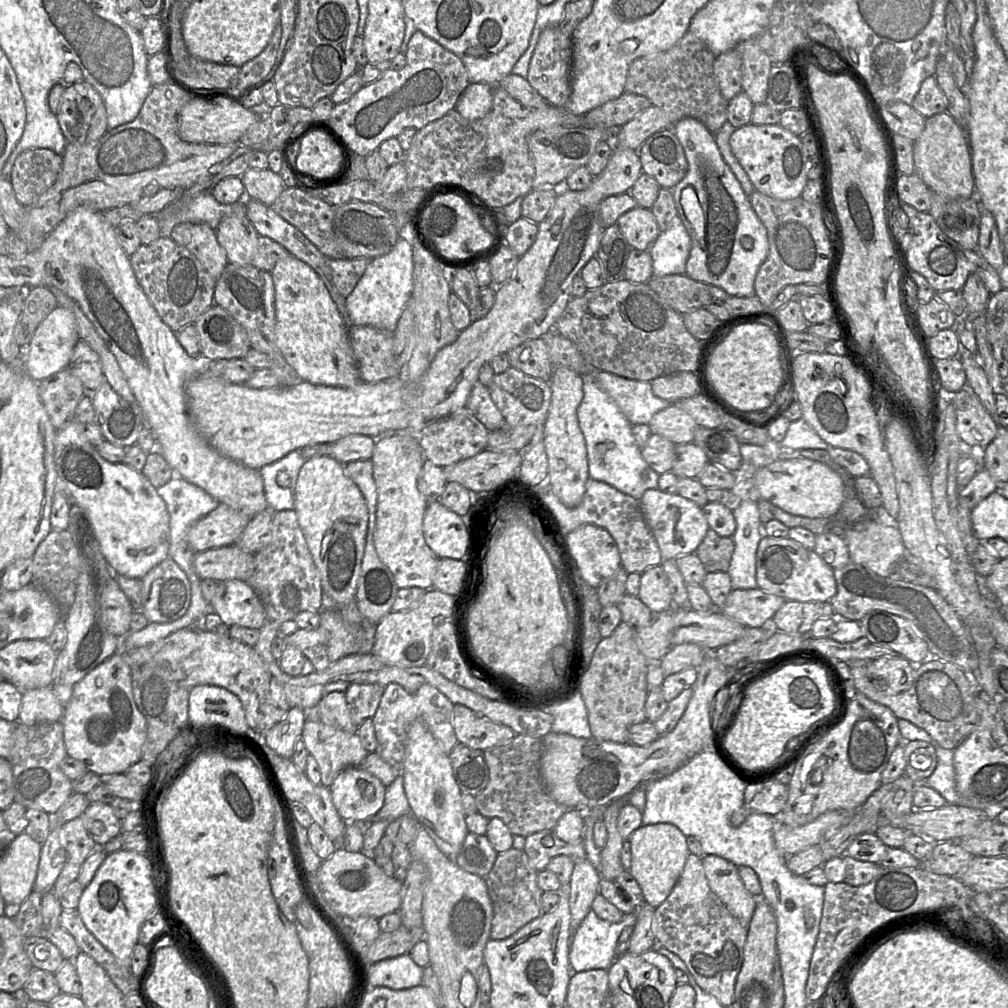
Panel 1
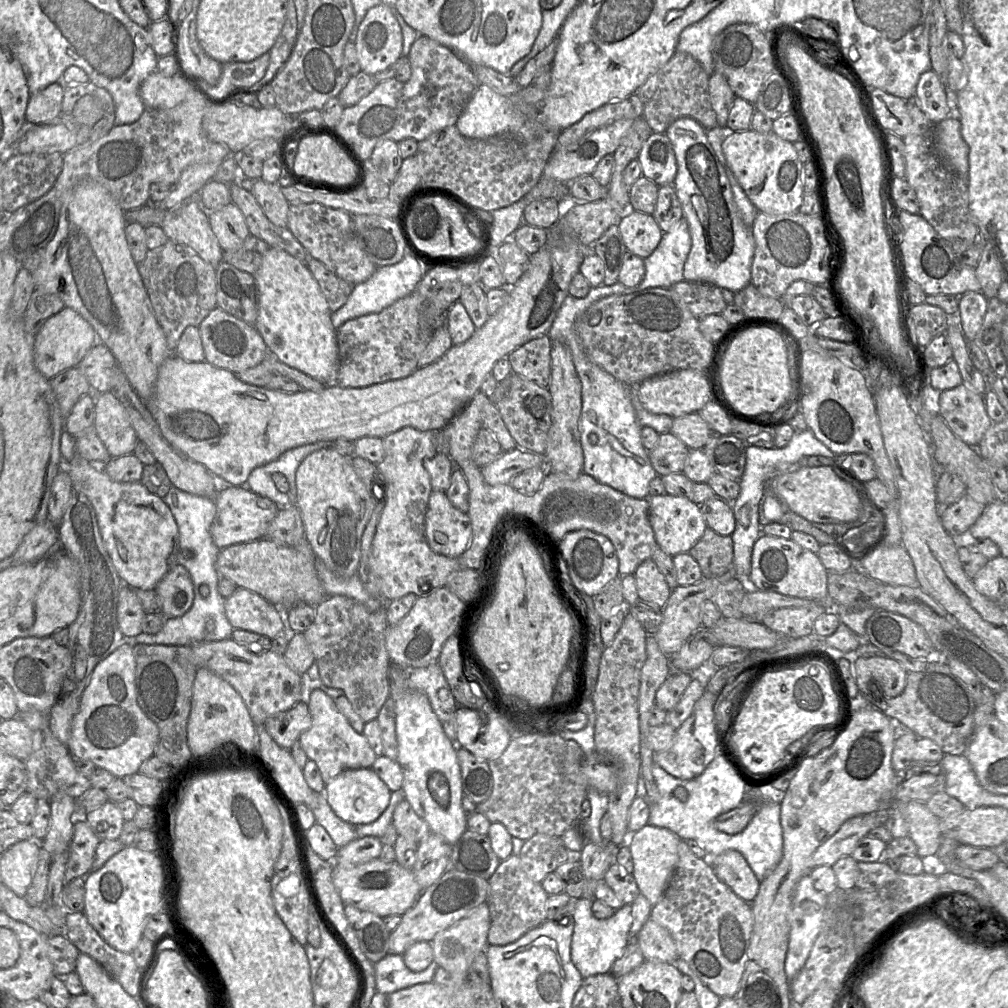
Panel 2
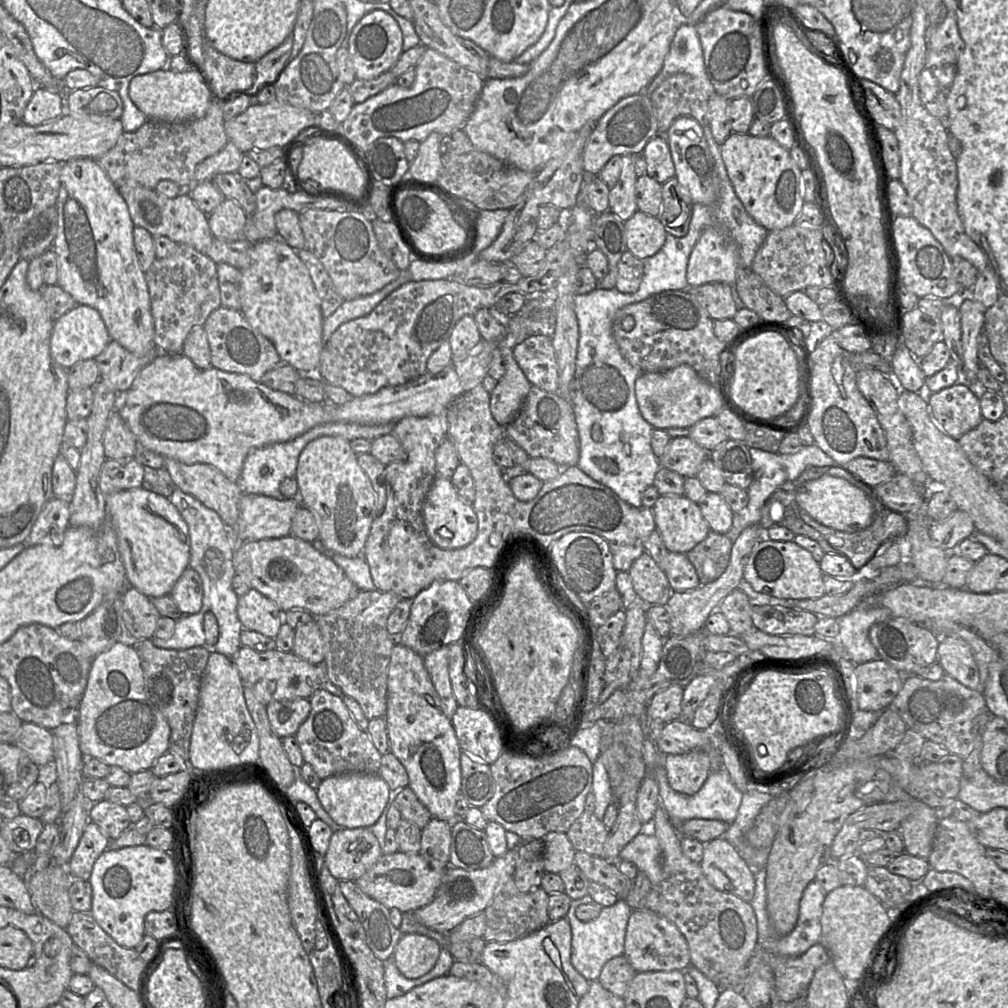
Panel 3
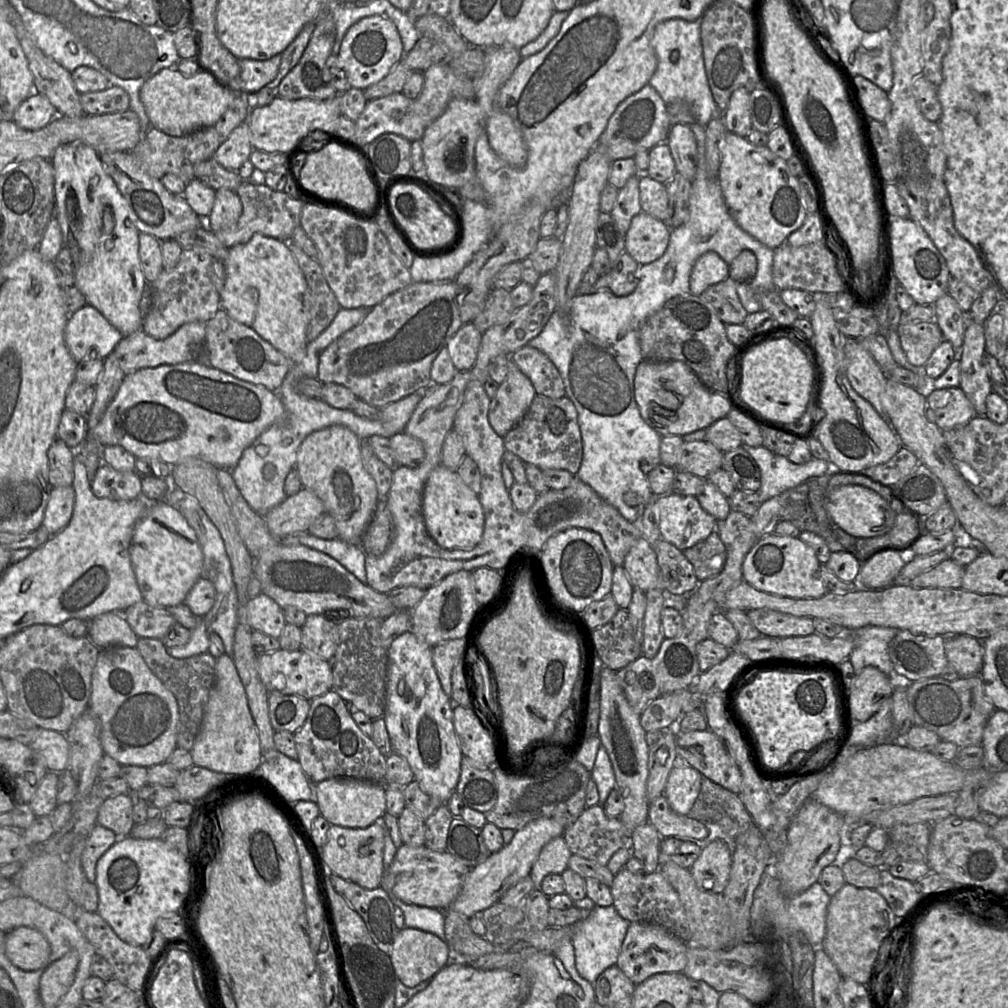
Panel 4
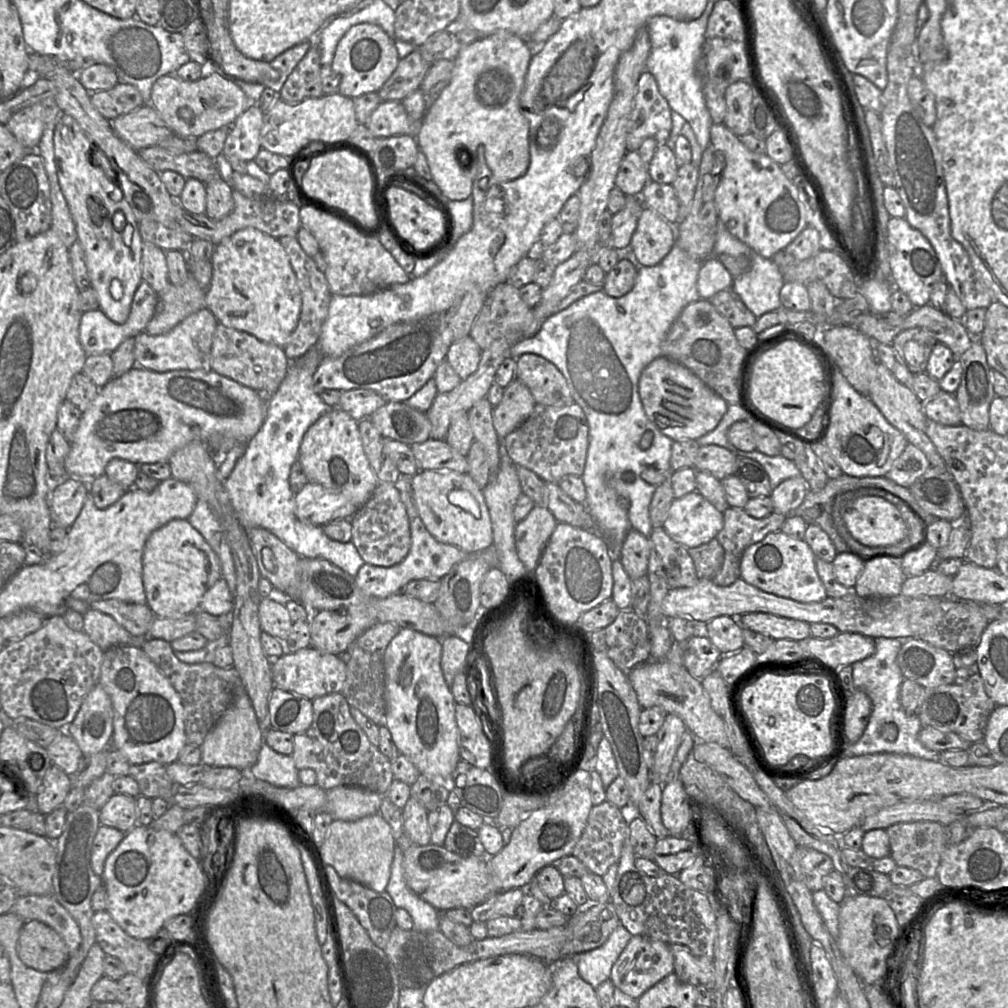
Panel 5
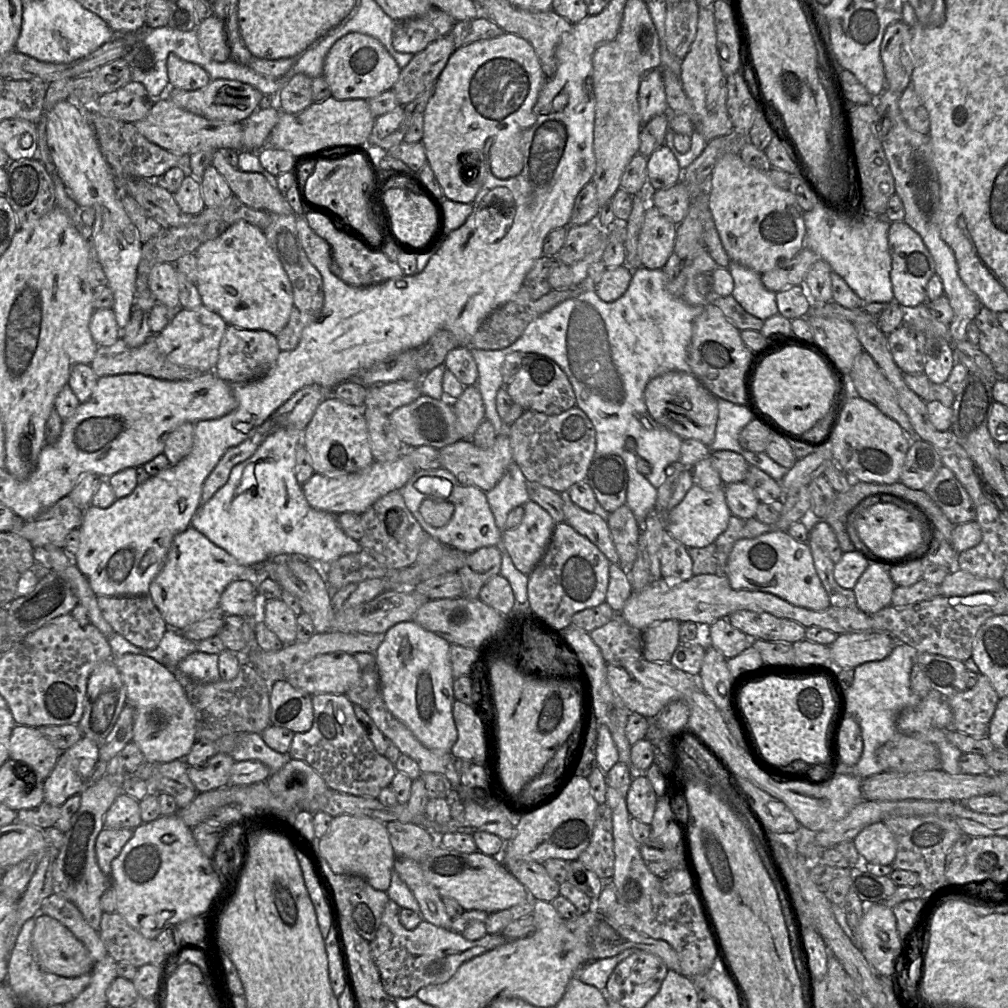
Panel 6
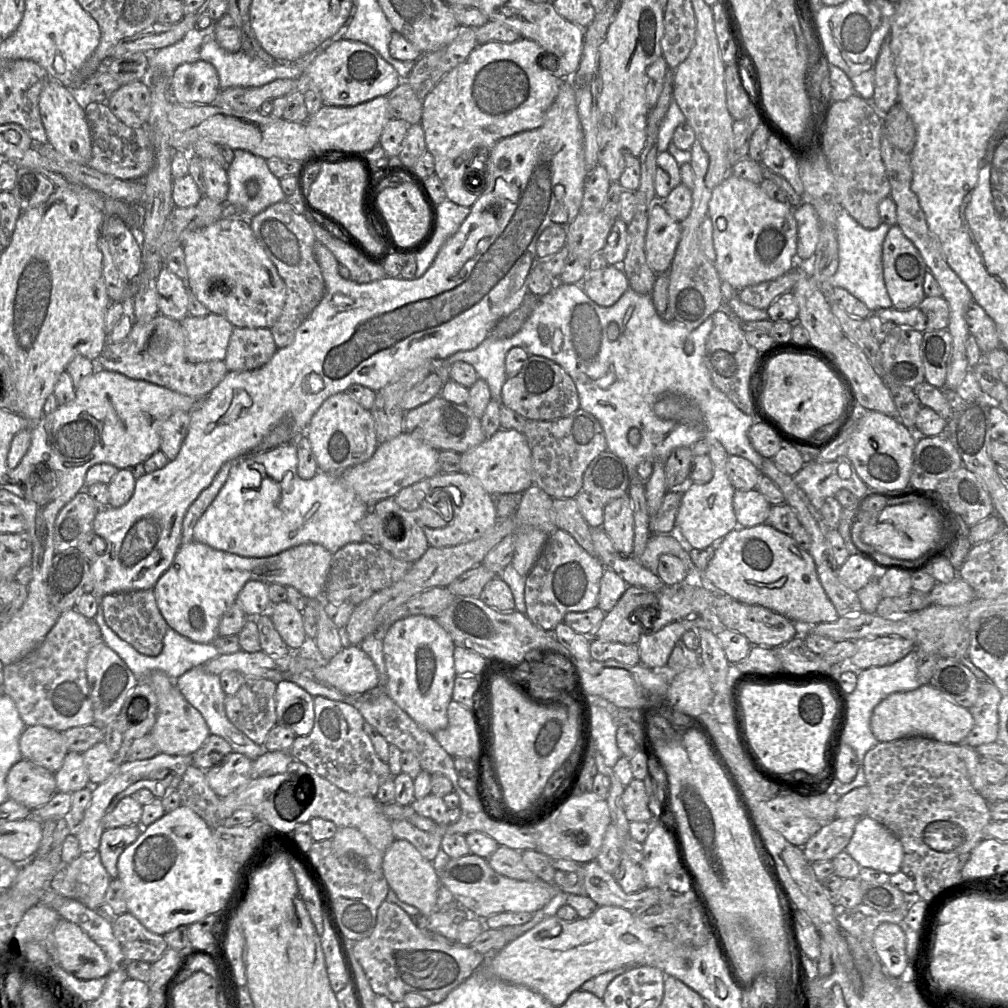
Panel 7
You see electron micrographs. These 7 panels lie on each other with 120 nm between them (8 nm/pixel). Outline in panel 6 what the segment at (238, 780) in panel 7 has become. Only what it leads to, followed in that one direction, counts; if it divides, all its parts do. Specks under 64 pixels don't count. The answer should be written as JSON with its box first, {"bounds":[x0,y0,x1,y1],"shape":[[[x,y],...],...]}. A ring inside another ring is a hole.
{"bounds":[188,753,235,792],"shape":[[[217,753],[200,766],[188,766],[188,776],[198,792],[207,792],[230,784],[230,771],[235,760],[228,753]]]}

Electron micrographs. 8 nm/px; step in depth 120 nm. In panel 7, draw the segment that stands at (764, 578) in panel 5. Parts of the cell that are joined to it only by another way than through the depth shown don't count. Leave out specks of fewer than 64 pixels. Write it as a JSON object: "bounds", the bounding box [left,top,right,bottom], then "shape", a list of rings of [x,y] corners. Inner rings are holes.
{"bounds":[701,523,838,626],"shape":[[[765,523],[754,527],[737,527],[717,543],[714,556],[701,573],[702,579],[714,590],[732,599],[748,604],[759,605],[785,616],[799,626],[813,626],[819,623],[832,623],[838,620],[838,613],[826,595],[814,560],[791,535],[784,534]]]}

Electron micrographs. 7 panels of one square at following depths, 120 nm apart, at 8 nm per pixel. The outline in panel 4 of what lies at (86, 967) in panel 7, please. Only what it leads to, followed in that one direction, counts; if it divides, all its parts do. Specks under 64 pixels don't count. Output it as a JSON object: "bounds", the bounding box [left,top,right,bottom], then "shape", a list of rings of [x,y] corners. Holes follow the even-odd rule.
{"bounds":[5,926,51,971],"shape":[[[20,926],[6,932],[5,953],[19,969],[35,971],[48,966],[51,947],[41,932]]]}

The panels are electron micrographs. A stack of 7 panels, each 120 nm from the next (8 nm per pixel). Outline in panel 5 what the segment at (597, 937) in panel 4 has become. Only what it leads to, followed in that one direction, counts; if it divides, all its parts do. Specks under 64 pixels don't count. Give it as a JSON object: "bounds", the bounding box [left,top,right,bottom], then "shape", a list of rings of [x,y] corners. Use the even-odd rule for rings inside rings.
{"bounds":[572,923,631,989],"shape":[[[620,923],[602,945],[572,955],[579,976],[589,983],[593,989],[596,989],[601,982],[609,979],[614,962],[631,937],[630,932]]]}

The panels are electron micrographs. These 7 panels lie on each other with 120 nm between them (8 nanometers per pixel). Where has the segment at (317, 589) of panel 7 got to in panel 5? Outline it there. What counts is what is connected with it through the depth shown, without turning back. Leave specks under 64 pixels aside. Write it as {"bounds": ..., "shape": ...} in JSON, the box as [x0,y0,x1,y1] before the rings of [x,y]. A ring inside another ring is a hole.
{"bounds":[142,519,220,618],"shape":[[[187,519],[170,520],[146,540],[142,555],[142,581],[147,605],[156,617],[178,618],[195,613],[205,592],[220,578],[218,556]]]}

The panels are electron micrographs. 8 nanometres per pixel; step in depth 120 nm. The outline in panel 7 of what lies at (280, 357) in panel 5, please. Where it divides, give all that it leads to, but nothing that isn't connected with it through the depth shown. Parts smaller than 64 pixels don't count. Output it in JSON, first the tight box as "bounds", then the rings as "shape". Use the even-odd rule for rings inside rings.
{"bounds":[223,327,278,371],"shape":[[[234,327],[223,360],[228,371],[251,371],[265,365],[278,347],[269,328]]]}

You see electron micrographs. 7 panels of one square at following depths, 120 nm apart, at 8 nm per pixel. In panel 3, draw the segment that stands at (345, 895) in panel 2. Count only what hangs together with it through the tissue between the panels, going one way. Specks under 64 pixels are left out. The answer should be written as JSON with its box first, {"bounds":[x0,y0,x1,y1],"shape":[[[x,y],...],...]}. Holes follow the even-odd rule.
{"bounds":[356,853,444,913],"shape":[[[420,853],[382,854],[375,865],[358,878],[356,885],[370,898],[386,908],[413,913],[429,904],[441,883],[444,869],[434,868]]]}

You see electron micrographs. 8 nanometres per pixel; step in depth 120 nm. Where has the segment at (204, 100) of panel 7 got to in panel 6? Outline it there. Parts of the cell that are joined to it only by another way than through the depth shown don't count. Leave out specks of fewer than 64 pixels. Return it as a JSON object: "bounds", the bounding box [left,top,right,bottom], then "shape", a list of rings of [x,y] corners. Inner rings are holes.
{"bounds":[167,53,211,91],"shape":[[[172,53],[167,58],[167,75],[169,88],[185,91],[201,89],[211,81],[201,66],[184,61]]]}

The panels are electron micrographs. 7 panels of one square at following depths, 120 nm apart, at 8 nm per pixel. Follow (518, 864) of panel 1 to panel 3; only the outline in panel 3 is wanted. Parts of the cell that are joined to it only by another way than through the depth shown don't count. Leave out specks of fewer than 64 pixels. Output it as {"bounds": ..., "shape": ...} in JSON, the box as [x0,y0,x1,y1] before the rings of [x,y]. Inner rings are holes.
{"bounds":[482,877,549,943],"shape":[[[514,877],[510,878],[484,910],[486,928],[482,938],[486,942],[506,943],[530,935],[549,922],[549,895],[542,887],[528,892],[521,892],[515,885]]]}

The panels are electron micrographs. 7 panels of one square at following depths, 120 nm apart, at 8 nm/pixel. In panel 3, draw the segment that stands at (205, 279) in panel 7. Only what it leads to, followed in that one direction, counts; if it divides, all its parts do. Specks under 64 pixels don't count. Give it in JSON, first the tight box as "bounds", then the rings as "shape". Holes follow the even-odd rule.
{"bounds":[240,238,324,374],"shape":[[[280,238],[258,241],[248,266],[240,270],[240,312],[245,319],[273,344],[282,363],[303,374],[316,374],[324,347],[324,319],[313,281],[297,251]]]}

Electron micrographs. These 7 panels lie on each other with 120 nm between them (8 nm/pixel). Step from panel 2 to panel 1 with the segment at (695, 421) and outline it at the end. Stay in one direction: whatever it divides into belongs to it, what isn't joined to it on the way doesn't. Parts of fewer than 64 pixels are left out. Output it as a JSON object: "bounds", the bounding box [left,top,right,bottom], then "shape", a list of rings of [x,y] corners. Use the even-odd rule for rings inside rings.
{"bounds":[650,404,699,444],"shape":[[[670,404],[650,420],[652,434],[659,434],[674,444],[691,443],[699,427],[695,420],[677,404]]]}

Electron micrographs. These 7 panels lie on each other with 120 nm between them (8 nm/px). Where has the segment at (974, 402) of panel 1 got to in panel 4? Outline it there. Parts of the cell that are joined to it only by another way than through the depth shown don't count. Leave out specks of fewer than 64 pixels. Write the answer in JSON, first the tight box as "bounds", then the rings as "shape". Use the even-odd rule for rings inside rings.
{"bounds":[928,387,977,431],"shape":[[[960,387],[928,388],[928,418],[941,431],[954,429],[977,416],[973,404]]]}

